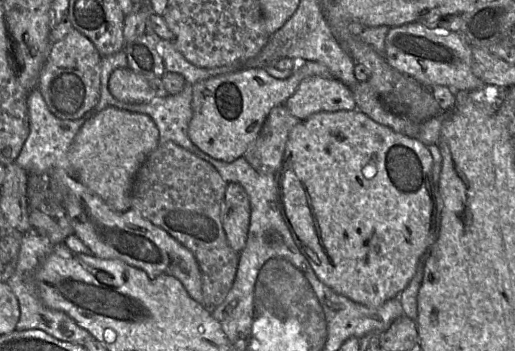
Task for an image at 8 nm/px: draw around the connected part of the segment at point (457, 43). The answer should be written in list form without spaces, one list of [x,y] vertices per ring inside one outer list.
[[[422,22],[390,27],[385,39],[384,56],[390,66],[426,88],[447,86],[455,92],[478,93],[484,82],[472,71],[472,48],[459,32],[429,28]]]

